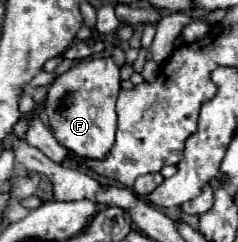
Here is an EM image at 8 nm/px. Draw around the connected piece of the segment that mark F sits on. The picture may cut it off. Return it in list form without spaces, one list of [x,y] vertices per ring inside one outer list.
[[[94,59],[90,63],[80,63],[72,67],[70,71],[62,73],[50,87],[48,99],[46,99],[46,111],[44,111],[44,123],[52,129],[54,137],[68,147],[72,153],[84,157],[84,159],[106,159],[106,155],[112,149],[114,135],[116,135],[116,97],[120,93],[120,67],[114,63],[114,59]]]

